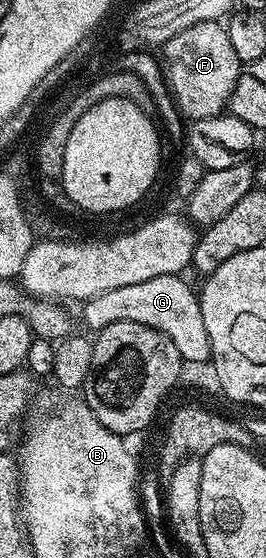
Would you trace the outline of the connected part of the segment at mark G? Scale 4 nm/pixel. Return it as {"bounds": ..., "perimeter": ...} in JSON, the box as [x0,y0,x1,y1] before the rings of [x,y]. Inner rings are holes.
{"bounds":[81,274,212,364],"perimeter":[[[181,274],[155,276],[155,280],[142,280],[140,284],[126,284],[124,288],[111,288],[111,292],[99,292],[84,303],[81,318],[93,332],[107,328],[107,324],[134,322],[147,328],[163,332],[179,348],[179,356],[184,356],[190,364],[208,363],[212,359],[211,340],[203,324],[203,308],[198,291],[184,282]]]}

